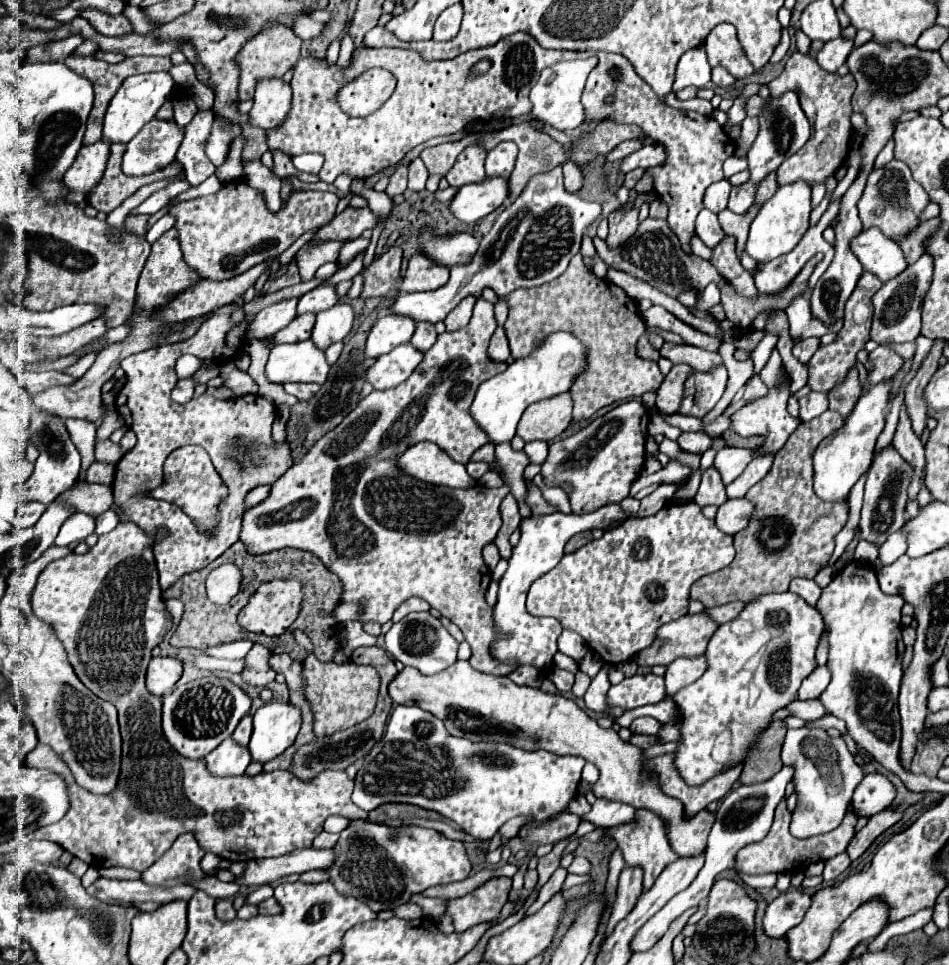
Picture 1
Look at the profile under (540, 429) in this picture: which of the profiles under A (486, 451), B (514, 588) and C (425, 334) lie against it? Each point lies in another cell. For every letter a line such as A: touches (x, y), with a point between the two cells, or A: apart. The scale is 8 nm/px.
A: apart
B: apart
C: apart

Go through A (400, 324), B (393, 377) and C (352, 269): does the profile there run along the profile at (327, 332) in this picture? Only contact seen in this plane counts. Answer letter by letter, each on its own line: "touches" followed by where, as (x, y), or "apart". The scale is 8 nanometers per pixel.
A: apart
B: apart
C: apart

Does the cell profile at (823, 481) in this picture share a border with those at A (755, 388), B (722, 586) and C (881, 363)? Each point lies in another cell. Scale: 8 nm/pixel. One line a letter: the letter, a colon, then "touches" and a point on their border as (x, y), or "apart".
A: apart
B: touches (812, 469)
C: touches (879, 382)

